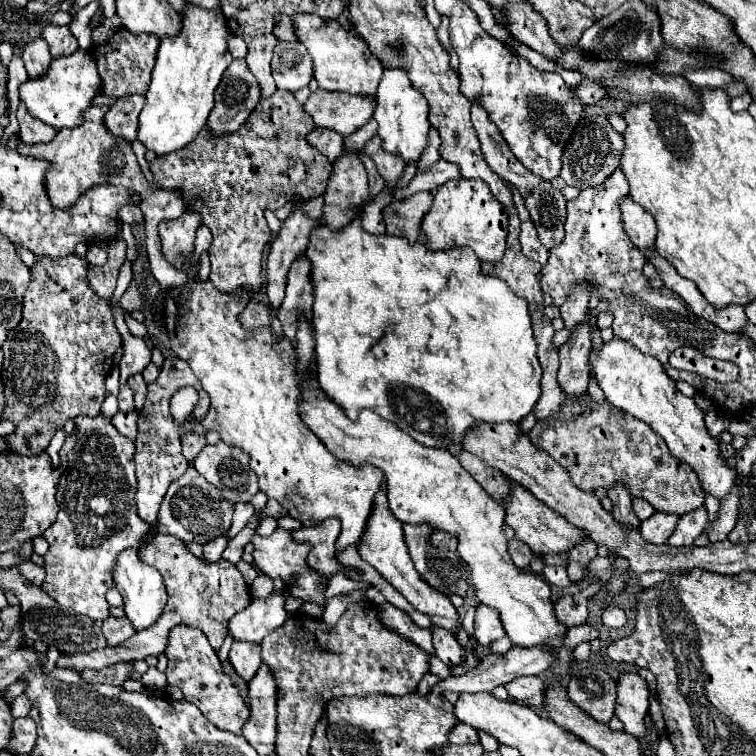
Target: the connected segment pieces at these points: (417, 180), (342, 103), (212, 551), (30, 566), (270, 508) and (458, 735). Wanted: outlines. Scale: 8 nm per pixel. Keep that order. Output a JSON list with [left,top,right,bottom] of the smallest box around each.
[[394,159,460,201],[302,89,374,135],[204,535,228,563],[18,561,44,585],[262,499,288,519],[450,723,478,745]]

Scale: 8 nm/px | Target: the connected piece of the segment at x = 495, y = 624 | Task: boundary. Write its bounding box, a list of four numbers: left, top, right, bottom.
[474,605,506,647]

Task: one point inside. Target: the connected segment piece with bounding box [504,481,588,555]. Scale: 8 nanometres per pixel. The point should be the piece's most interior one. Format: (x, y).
(547, 533)

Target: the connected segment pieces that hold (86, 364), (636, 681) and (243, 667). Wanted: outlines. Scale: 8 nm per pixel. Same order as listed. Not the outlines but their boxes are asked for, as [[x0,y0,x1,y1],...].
[[2,255,122,455],[616,673,648,739],[228,641,262,681]]

